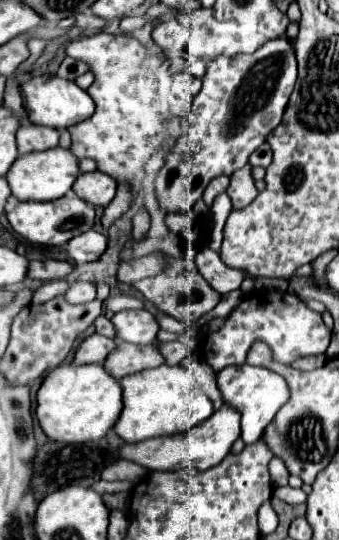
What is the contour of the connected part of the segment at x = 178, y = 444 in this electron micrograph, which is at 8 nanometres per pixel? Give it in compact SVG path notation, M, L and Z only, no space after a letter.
M223 403L219 411L215 411L207 421L203 421L189 433L179 433L175 437L155 437L133 445L127 443L121 447L121 457L137 465L143 465L151 471L181 471L181 469L191 468L205 471L209 467L215 467L231 451L231 445L241 435L239 419L241 415L237 413L237 409Z

